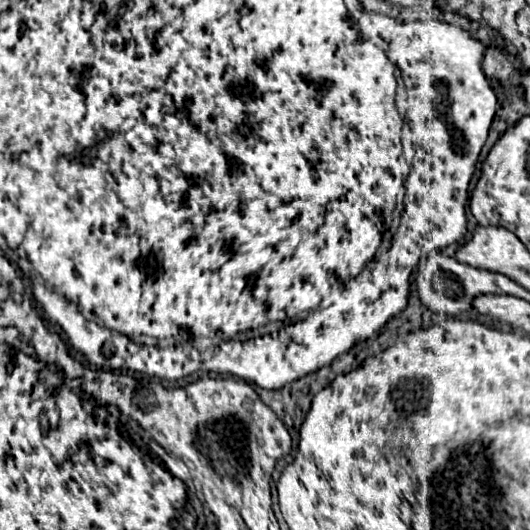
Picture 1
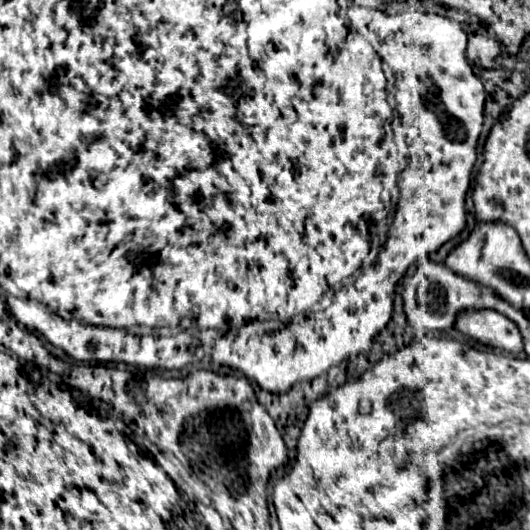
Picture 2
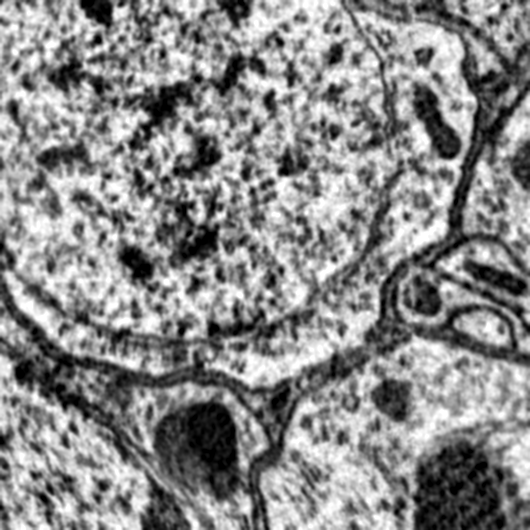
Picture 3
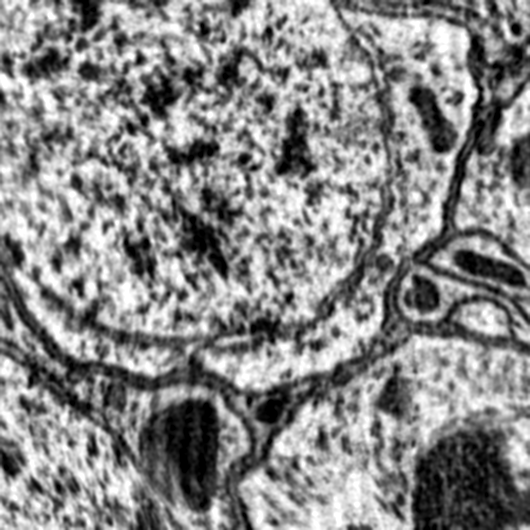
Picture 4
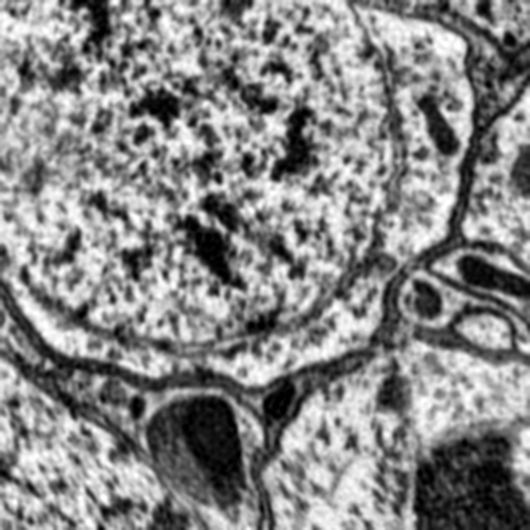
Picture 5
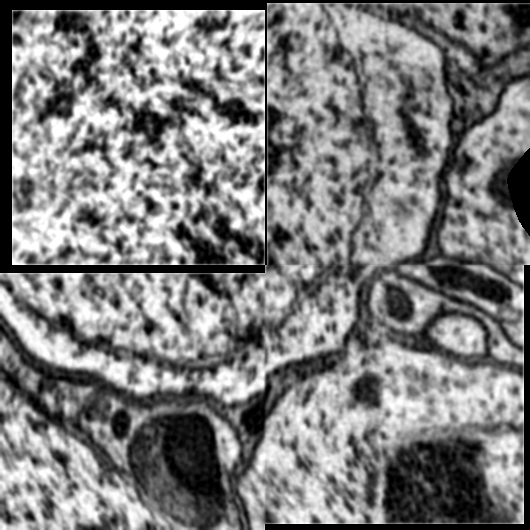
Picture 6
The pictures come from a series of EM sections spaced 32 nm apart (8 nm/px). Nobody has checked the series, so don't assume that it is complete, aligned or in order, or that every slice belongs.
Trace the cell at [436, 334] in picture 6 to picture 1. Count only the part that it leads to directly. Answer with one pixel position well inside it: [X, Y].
[521, 314]

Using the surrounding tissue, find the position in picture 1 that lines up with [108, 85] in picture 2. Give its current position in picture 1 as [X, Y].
[129, 84]

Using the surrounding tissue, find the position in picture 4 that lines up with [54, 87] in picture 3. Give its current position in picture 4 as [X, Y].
[35, 75]

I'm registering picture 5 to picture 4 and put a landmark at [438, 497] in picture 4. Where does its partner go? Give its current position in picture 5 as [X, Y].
[441, 502]

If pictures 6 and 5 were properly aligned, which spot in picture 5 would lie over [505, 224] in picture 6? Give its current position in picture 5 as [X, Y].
[526, 214]

